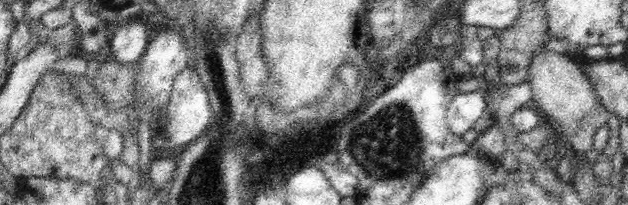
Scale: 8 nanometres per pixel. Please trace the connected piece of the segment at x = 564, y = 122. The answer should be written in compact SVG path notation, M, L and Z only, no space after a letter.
M545 47L538 51L530 64L528 76L530 87L532 87L532 98L542 114L546 114L550 120L560 124L560 132L568 135L590 115L592 106L596 104L596 92L582 72L580 64L570 60L567 54L550 52Z

